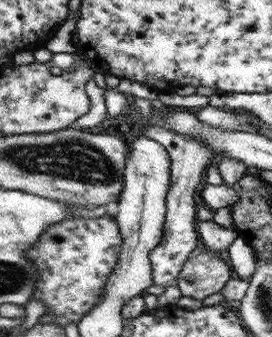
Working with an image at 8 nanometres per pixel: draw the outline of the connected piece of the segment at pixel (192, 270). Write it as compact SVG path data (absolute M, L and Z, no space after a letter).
M205 249L187 259L178 276L182 296L200 301L220 292L231 280L231 268L218 252Z

